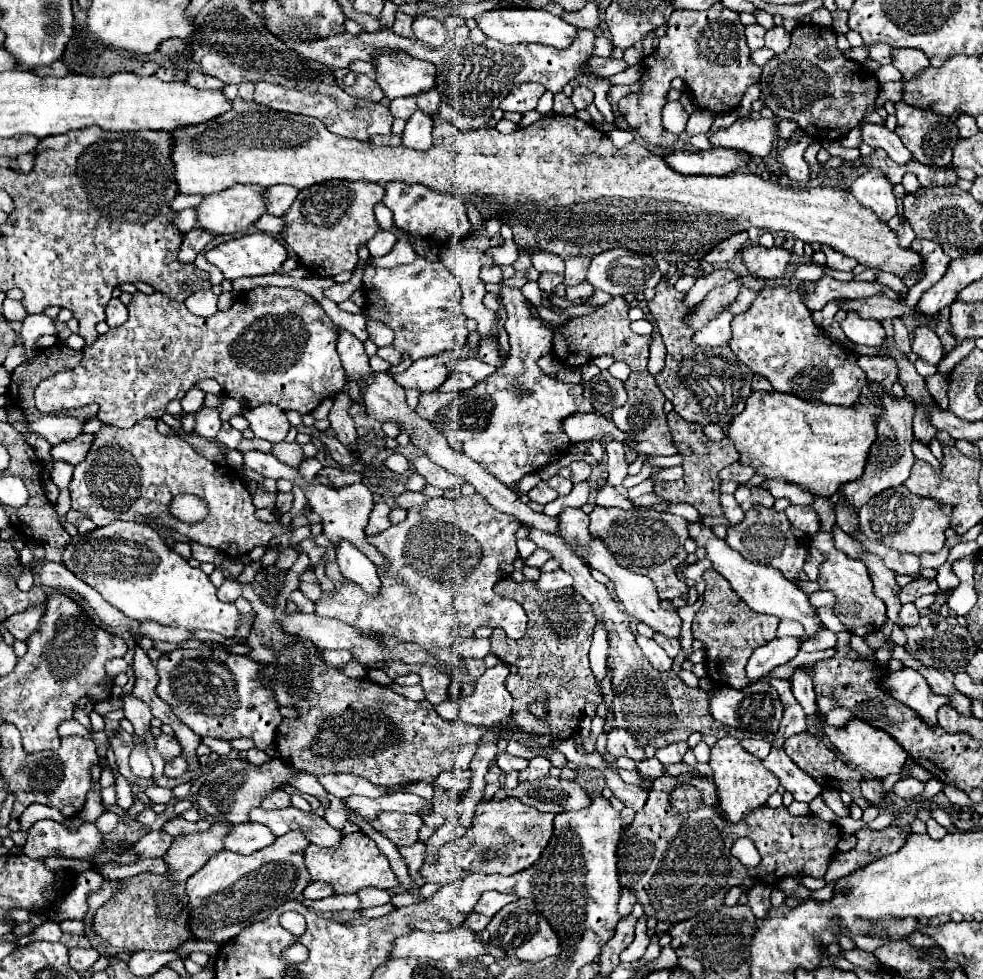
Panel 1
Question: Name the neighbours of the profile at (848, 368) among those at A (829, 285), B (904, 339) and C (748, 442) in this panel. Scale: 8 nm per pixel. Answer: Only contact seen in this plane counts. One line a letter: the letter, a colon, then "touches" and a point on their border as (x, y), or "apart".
A: touches (807, 307)
B: apart
C: touches (821, 401)

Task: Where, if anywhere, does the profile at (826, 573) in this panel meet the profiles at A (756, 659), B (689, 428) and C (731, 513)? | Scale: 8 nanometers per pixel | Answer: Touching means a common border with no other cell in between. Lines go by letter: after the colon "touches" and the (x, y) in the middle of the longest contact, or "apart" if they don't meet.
A: apart
B: apart
C: apart

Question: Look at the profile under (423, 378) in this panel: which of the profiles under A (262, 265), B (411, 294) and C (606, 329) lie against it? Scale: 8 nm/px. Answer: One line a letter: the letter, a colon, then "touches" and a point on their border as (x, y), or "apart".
A: apart
B: touches (440, 352)
C: apart

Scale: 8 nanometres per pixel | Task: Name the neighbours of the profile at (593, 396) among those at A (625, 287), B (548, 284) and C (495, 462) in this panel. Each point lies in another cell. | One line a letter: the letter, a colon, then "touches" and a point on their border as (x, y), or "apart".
A: apart
B: apart
C: touches (586, 398)

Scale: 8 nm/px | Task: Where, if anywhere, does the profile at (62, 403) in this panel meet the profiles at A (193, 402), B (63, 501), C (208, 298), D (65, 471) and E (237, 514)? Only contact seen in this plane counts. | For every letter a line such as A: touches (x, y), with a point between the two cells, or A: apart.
A: touches (185, 393)
B: apart
C: touches (198, 315)
D: apart
E: touches (131, 425)

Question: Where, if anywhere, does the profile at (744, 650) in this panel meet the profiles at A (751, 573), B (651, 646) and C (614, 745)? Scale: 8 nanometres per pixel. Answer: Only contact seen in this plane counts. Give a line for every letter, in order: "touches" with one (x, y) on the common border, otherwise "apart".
A: touches (740, 597)
B: apart
C: apart

